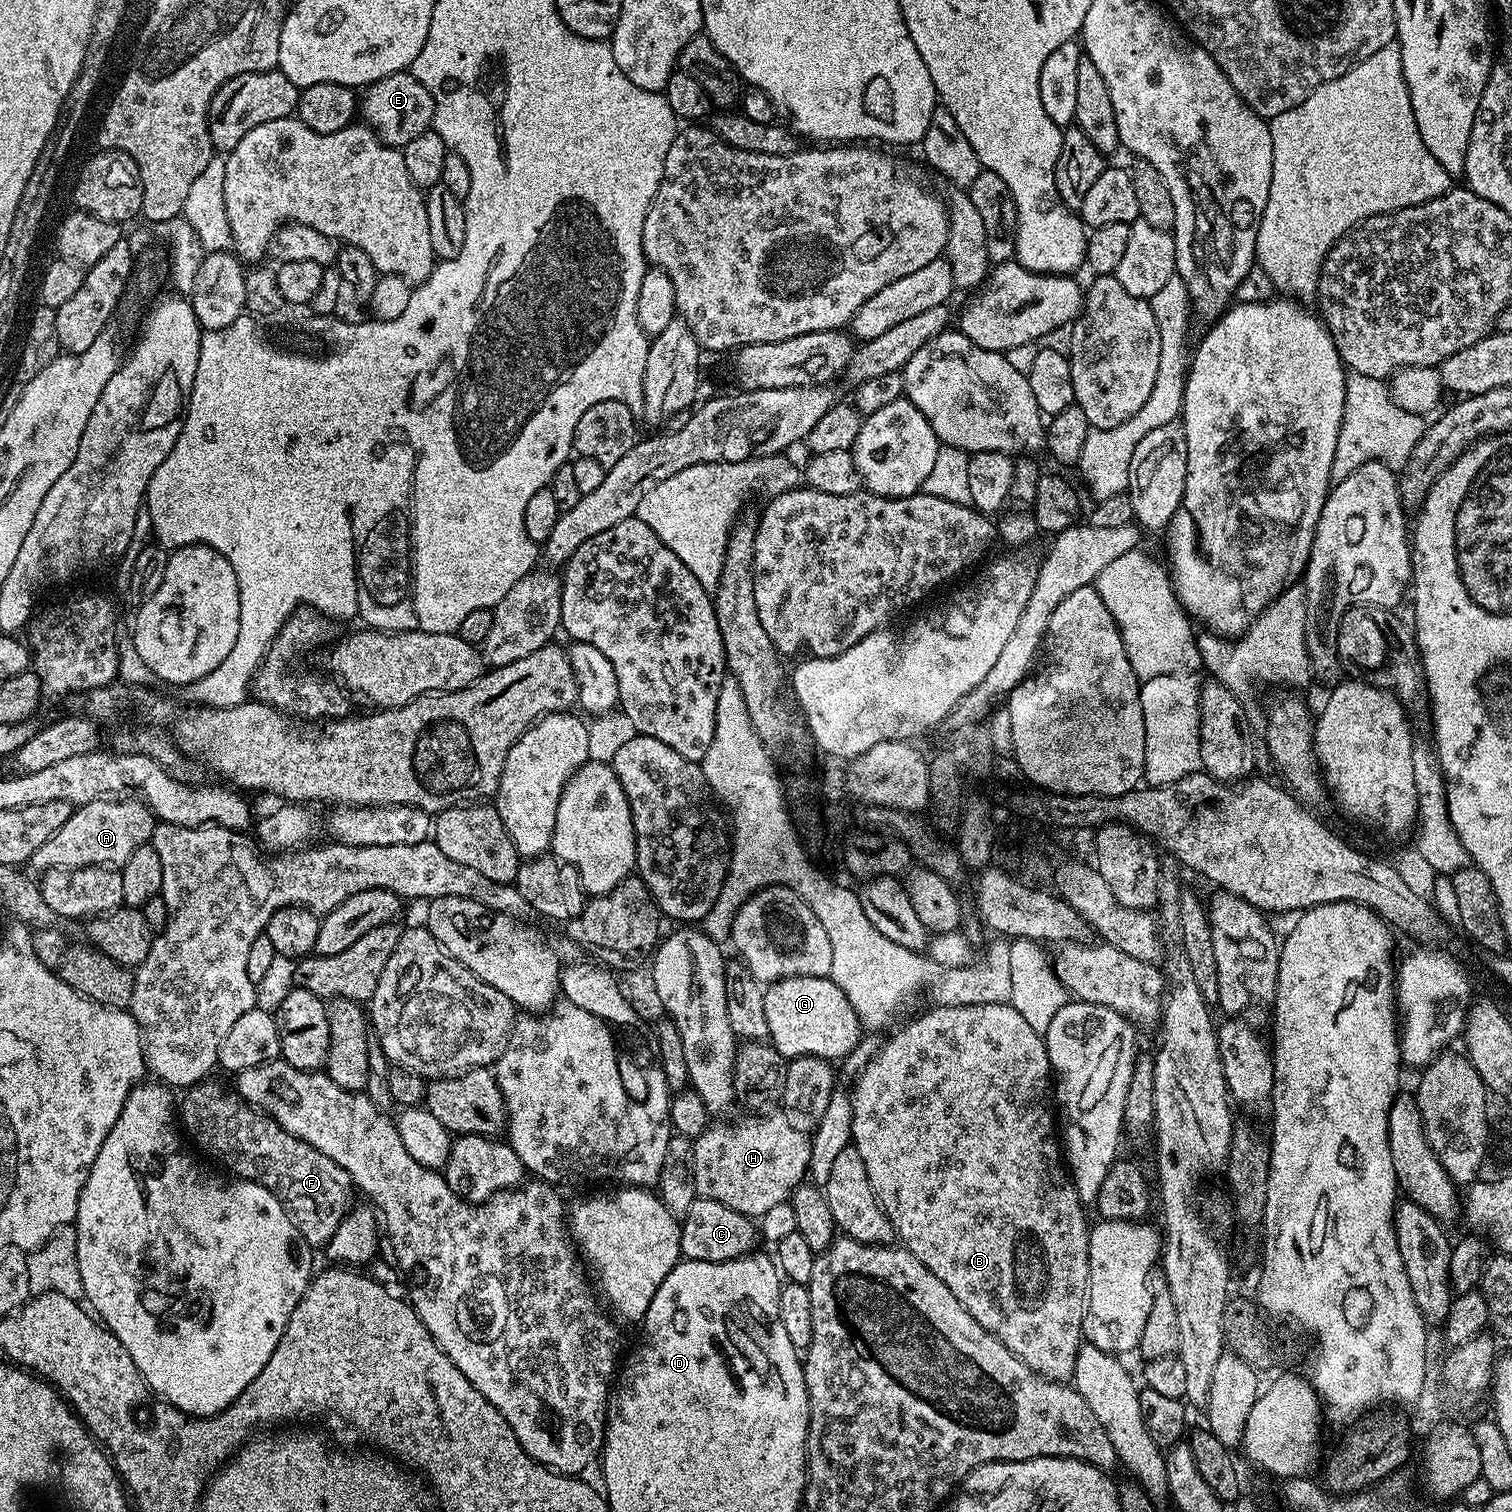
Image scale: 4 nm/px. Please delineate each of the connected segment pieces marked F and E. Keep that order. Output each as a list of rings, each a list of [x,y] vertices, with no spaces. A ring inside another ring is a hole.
[[[212,1078],[192,1085],[183,1096],[184,1101],[178,1104],[178,1116],[186,1132],[188,1127],[191,1143],[197,1149],[212,1152],[213,1158],[225,1164],[233,1177],[253,1180],[273,1192],[284,1203],[288,1217],[296,1223],[300,1239],[308,1245],[323,1246],[334,1238],[334,1230],[354,1204],[352,1179],[338,1162],[326,1158],[322,1150],[314,1150],[314,1146],[294,1138],[278,1122],[251,1108],[235,1091],[228,1089],[227,1092]]]
[[[411,71],[390,74],[367,85],[363,92],[358,100],[359,115],[363,123],[380,137],[383,144],[402,150],[406,142],[410,142],[410,138],[418,138],[418,134],[431,129],[434,98],[430,98],[430,90],[426,90],[426,86],[422,86],[422,82],[418,82],[418,78],[414,78]]]

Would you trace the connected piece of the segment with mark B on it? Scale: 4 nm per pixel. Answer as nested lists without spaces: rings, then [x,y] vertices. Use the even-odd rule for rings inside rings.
[[[1007,1003],[1007,1004],[991,1004],[991,1005],[990,1005],[990,1006],[970,1006],[970,1007],[966,1007],[966,1006],[946,1006],[946,1005],[944,1005],[944,1004],[943,1004],[943,1005],[941,1005],[941,1006],[932,1006],[932,1007],[929,1007],[929,1009],[930,1009],[930,1010],[929,1010],[929,1012],[924,1012],[924,1013],[922,1013],[922,1014],[921,1014],[921,1016],[920,1016],[920,1017],[918,1017],[918,1018],[917,1018],[917,1020],[912,1020],[912,1021],[910,1021],[910,1022],[909,1022],[909,1024],[908,1024],[908,1025],[906,1025],[906,1026],[905,1026],[905,1028],[904,1028],[904,1029],[902,1029],[902,1030],[901,1030],[901,1032],[898,1032],[898,1033],[896,1033],[896,1034],[895,1034],[895,1035],[894,1035],[894,1036],[892,1036],[892,1037],[890,1037],[890,1038],[889,1038],[889,1040],[888,1040],[888,1041],[886,1041],[886,1040],[884,1040],[884,1041],[883,1041],[883,1043],[881,1043],[881,1044],[880,1044],[880,1045],[879,1045],[879,1052],[877,1052],[877,1054],[876,1054],[876,1055],[875,1055],[875,1056],[874,1056],[874,1057],[873,1057],[873,1058],[872,1058],[872,1059],[871,1059],[871,1060],[870,1060],[870,1062],[869,1062],[869,1064],[868,1064],[868,1065],[867,1065],[867,1066],[866,1066],[866,1067],[865,1067],[865,1068],[864,1068],[864,1069],[862,1069],[862,1071],[861,1071],[861,1072],[860,1072],[860,1074],[859,1074],[859,1075],[858,1075],[858,1076],[856,1076],[856,1077],[855,1077],[855,1080],[854,1080],[854,1083],[856,1083],[856,1085],[854,1085],[854,1086],[853,1086],[853,1088],[852,1088],[852,1090],[851,1090],[851,1089],[850,1089],[850,1097],[851,1097],[851,1100],[852,1100],[852,1108],[853,1108],[853,1128],[852,1128],[852,1138],[851,1138],[851,1147],[853,1147],[853,1148],[856,1148],[856,1149],[857,1149],[857,1150],[858,1150],[858,1158],[862,1158],[862,1166],[863,1166],[863,1167],[864,1167],[864,1169],[865,1169],[865,1170],[866,1170],[866,1174],[867,1174],[867,1175],[868,1175],[868,1181],[869,1181],[869,1182],[870,1182],[870,1186],[871,1186],[871,1187],[872,1187],[872,1189],[873,1189],[873,1190],[874,1190],[874,1194],[875,1194],[875,1195],[876,1195],[876,1200],[877,1200],[877,1201],[878,1201],[878,1202],[879,1202],[879,1204],[880,1204],[880,1205],[881,1205],[881,1206],[882,1206],[882,1210],[883,1210],[883,1211],[884,1211],[884,1213],[885,1213],[885,1214],[886,1214],[886,1215],[888,1215],[888,1220],[889,1220],[889,1222],[890,1222],[890,1223],[892,1223],[892,1230],[893,1230],[893,1233],[895,1233],[895,1235],[896,1235],[896,1236],[897,1236],[897,1237],[898,1237],[898,1240],[899,1240],[899,1243],[900,1243],[900,1244],[901,1244],[901,1245],[903,1245],[903,1247],[905,1247],[905,1248],[907,1248],[907,1249],[908,1249],[908,1252],[909,1252],[909,1253],[910,1253],[910,1254],[914,1254],[914,1258],[918,1258],[918,1262],[922,1262],[922,1266],[926,1266],[926,1270],[930,1270],[930,1274],[934,1274],[934,1278],[938,1278],[938,1279],[939,1279],[939,1280],[941,1280],[941,1281],[942,1281],[942,1282],[946,1282],[946,1286],[947,1286],[947,1287],[948,1287],[948,1288],[949,1288],[949,1290],[950,1290],[950,1294],[954,1294],[954,1298],[958,1298],[958,1302],[962,1302],[962,1306],[963,1306],[963,1307],[964,1307],[964,1309],[966,1309],[966,1310],[967,1310],[967,1312],[968,1312],[968,1313],[969,1313],[969,1314],[971,1314],[971,1315],[972,1315],[972,1317],[973,1317],[973,1318],[974,1318],[974,1322],[978,1322],[978,1326],[982,1326],[982,1327],[983,1327],[983,1328],[984,1328],[984,1329],[986,1329],[986,1330],[987,1330],[987,1332],[989,1332],[989,1333],[990,1333],[990,1334],[991,1334],[991,1335],[992,1335],[992,1336],[996,1336],[996,1337],[998,1337],[998,1338],[999,1338],[999,1340],[1001,1340],[1001,1341],[1002,1341],[1002,1342],[1003,1342],[1003,1344],[1004,1344],[1004,1345],[1005,1345],[1005,1346],[1006,1346],[1006,1350],[1010,1350],[1010,1351],[1011,1351],[1011,1352],[1012,1352],[1012,1353],[1014,1353],[1014,1354],[1015,1354],[1015,1355],[1016,1355],[1016,1356],[1017,1356],[1017,1358],[1019,1358],[1019,1360],[1021,1360],[1021,1362],[1023,1362],[1023,1364],[1024,1364],[1024,1365],[1026,1365],[1026,1367],[1028,1367],[1028,1368],[1029,1368],[1029,1370],[1031,1370],[1031,1372],[1034,1372],[1034,1373],[1036,1373],[1036,1375],[1038,1375],[1038,1376],[1040,1376],[1040,1377],[1041,1377],[1041,1378],[1042,1378],[1042,1379],[1044,1379],[1044,1380],[1055,1380],[1055,1381],[1057,1381],[1057,1382],[1068,1382],[1068,1381],[1071,1381],[1071,1380],[1072,1380],[1072,1375],[1073,1375],[1073,1374],[1074,1374],[1074,1362],[1075,1362],[1075,1361],[1076,1361],[1076,1355],[1077,1355],[1077,1354],[1078,1354],[1078,1350],[1079,1350],[1079,1349],[1080,1349],[1080,1345],[1081,1345],[1081,1343],[1082,1343],[1082,1337],[1080,1337],[1080,1335],[1082,1335],[1082,1334],[1083,1334],[1083,1332],[1084,1332],[1084,1316],[1085,1316],[1085,1320],[1086,1320],[1086,1313],[1087,1313],[1087,1312],[1088,1312],[1088,1275],[1089,1275],[1089,1274],[1090,1274],[1090,1262],[1089,1262],[1089,1261],[1088,1261],[1088,1233],[1089,1233],[1089,1231],[1090,1231],[1090,1219],[1089,1219],[1089,1220],[1088,1220],[1088,1216],[1087,1216],[1087,1214],[1086,1214],[1086,1213],[1084,1213],[1084,1212],[1087,1212],[1087,1211],[1086,1211],[1086,1208],[1085,1208],[1085,1205],[1083,1205],[1083,1204],[1081,1204],[1081,1203],[1080,1203],[1080,1195],[1079,1195],[1079,1194],[1078,1194],[1078,1190],[1077,1190],[1077,1189],[1076,1189],[1076,1187],[1074,1187],[1074,1185],[1073,1185],[1073,1184],[1072,1184],[1072,1177],[1071,1177],[1071,1175],[1070,1175],[1070,1173],[1069,1173],[1069,1171],[1068,1171],[1068,1169],[1067,1169],[1067,1167],[1066,1167],[1066,1164],[1065,1164],[1065,1161],[1064,1161],[1064,1160],[1063,1160],[1063,1159],[1062,1159],[1062,1144],[1061,1144],[1061,1141],[1060,1141],[1060,1140],[1059,1140],[1059,1139],[1058,1139],[1058,1124],[1057,1124],[1057,1121],[1056,1121],[1056,1120],[1055,1120],[1055,1119],[1054,1119],[1054,1100],[1053,1100],[1053,1096],[1054,1096],[1054,1084],[1053,1084],[1053,1081],[1052,1081],[1052,1079],[1053,1079],[1053,1075],[1052,1075],[1052,1067],[1051,1067],[1051,1066],[1050,1066],[1050,1058],[1049,1058],[1049,1057],[1048,1057],[1048,1051],[1047,1051],[1047,1050],[1046,1050],[1046,1046],[1045,1046],[1045,1045],[1044,1045],[1044,1037],[1043,1037],[1043,1035],[1040,1035],[1040,1034],[1038,1034],[1038,1033],[1035,1033],[1035,1032],[1034,1032],[1034,1029],[1033,1029],[1033,1027],[1031,1027],[1031,1026],[1030,1026],[1030,1025],[1029,1025],[1029,1023],[1027,1023],[1027,1022],[1026,1022],[1026,1020],[1025,1020],[1025,1018],[1022,1018],[1022,1016],[1021,1016],[1021,1015],[1020,1015],[1020,1014],[1018,1014],[1018,1010],[1016,1010],[1016,1009],[1014,1009],[1014,1008],[1012,1008],[1012,1005],[1011,1005],[1011,1004],[1010,1004],[1010,1003]]]

